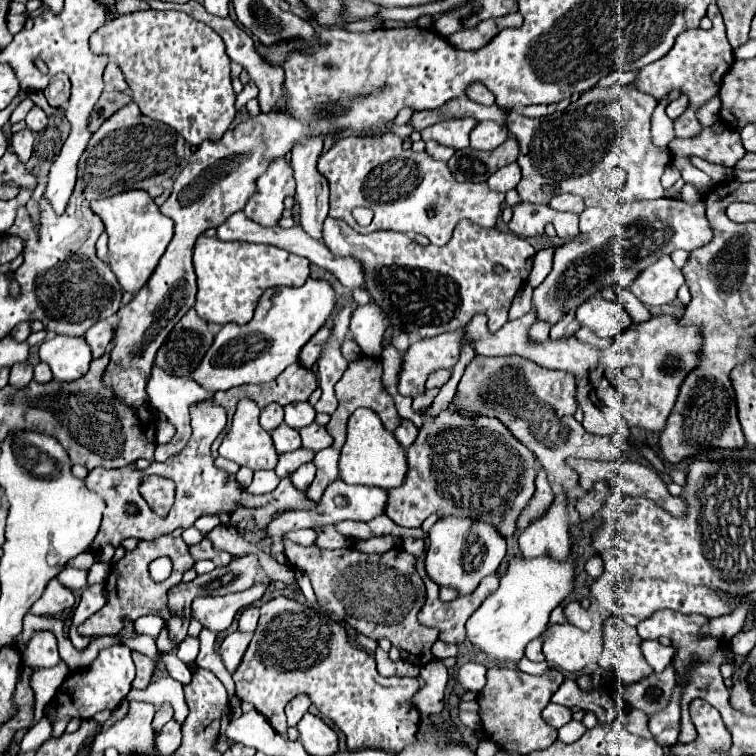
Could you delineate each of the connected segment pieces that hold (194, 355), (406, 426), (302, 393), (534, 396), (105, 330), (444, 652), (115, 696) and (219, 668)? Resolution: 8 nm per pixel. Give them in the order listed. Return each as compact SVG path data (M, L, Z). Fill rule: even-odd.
M190 308L190 312L184 314L184 318L172 328L166 342L160 346L156 354L156 366L170 376L190 378L212 342L214 336L206 322L198 318L194 308Z
M400 418L400 424L394 430L394 436L404 448L408 448L412 444L412 440L416 438L416 432L418 432L418 428L408 418Z
M300 364L288 366L276 380L268 384L242 384L230 390L220 390L212 396L212 403L222 405L227 411L227 431L232 425L233 416L240 398L250 398L264 408L270 402L278 402L280 406L308 400L308 396L316 390L318 382L310 368L302 368Z
M476 356L468 366L458 384L456 406L460 412L484 414L502 420L510 432L528 446L538 462L546 468L552 482L558 486L560 494L570 502L572 488L580 488L578 474L568 468L568 458L588 458L588 460L618 460L620 450L612 438L586 434L580 422L574 418L576 410L576 380L572 374L562 370L548 370L522 356Z
M100 320L98 324L94 324L94 326L84 334L88 346L92 348L92 356L94 356L94 358L100 358L100 356L106 352L106 346L110 344L112 336L114 336L114 328L112 328L112 324L110 324L108 320Z
M436 640L434 646L432 646L432 652L434 652L434 656L438 660L442 660L442 658L448 658L448 656L456 656L458 654L458 648L452 646L452 644L446 644L442 640Z
M122 644L116 648L102 650L96 656L96 660L92 662L92 666L88 666L86 670L78 670L78 675L77 671L68 675L56 694L58 710L56 710L56 718L54 718L52 736L60 736L70 718L92 718L96 712L100 712L104 708L114 710L128 694L134 674L136 674L136 668L134 668L134 662L130 656L130 648Z
M202 628L202 632L200 632L200 652L198 652L196 664L198 664L200 668L212 670L212 672L220 678L220 682L228 688L228 696L234 696L232 676L230 676L230 672L224 668L220 656L214 652L214 640L216 640L216 634L214 634L212 630Z

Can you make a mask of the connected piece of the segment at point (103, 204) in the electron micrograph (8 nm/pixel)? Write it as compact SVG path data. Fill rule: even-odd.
M128 190L116 196L92 202L94 212L104 220L108 232L110 268L116 274L122 290L136 294L150 280L162 254L166 252L174 234L174 222L160 214L154 200L144 190Z

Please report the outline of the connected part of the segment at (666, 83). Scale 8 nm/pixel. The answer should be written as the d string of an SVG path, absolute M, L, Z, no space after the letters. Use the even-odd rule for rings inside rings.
M712 2L708 6L708 16L712 20L710 30L694 28L694 30L682 32L676 38L668 56L662 56L660 60L656 60L656 64L648 64L648 68L640 68L636 72L638 74L636 80L632 82L632 86L636 90L646 92L646 94L654 96L656 100L660 100L662 96L666 96L674 90L680 90L680 94L688 96L688 108L680 114L680 118L674 120L676 138L694 138L702 132L702 124L696 114L708 100L718 96L720 80L730 70L730 66L734 62L734 52L732 52L732 46L726 38L726 26L724 26L724 20L722 20L722 14L720 14L716 2Z

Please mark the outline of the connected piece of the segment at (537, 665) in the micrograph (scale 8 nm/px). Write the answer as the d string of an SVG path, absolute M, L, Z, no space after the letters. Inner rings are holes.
M524 658L524 660L520 660L518 668L522 668L528 674L544 674L544 672L548 672L550 666L546 662L530 662L528 658Z

